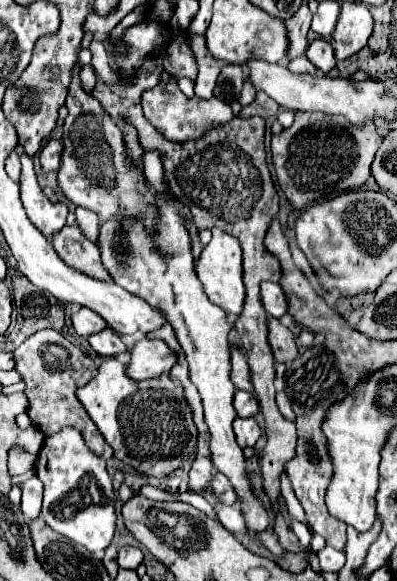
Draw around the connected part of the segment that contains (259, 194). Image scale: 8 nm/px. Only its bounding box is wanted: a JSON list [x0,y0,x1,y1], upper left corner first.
[93,55,295,512]

